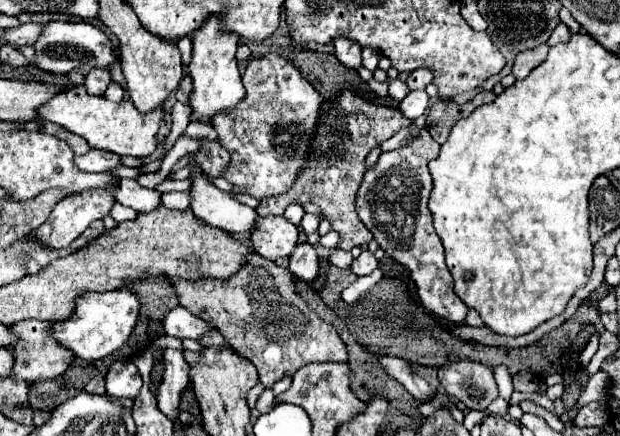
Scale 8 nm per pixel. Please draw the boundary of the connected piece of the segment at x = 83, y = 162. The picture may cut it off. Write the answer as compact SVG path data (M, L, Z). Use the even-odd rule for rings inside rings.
M91 149L87 155L75 157L75 165L81 171L87 171L87 173L103 173L103 171L111 171L111 169L119 167L121 165L121 157L119 155L111 155L109 151Z

